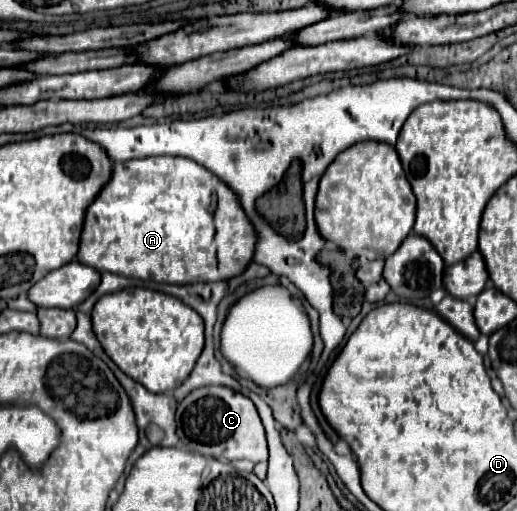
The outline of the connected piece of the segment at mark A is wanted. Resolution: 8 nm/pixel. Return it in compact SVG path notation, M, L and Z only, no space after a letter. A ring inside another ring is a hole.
M153 156L119 162L113 166L111 182L101 190L93 206L87 208L77 260L97 268L99 272L113 272L139 280L167 284L227 282L243 274L253 262L255 246L257 232L237 194L223 180L189 158Z

